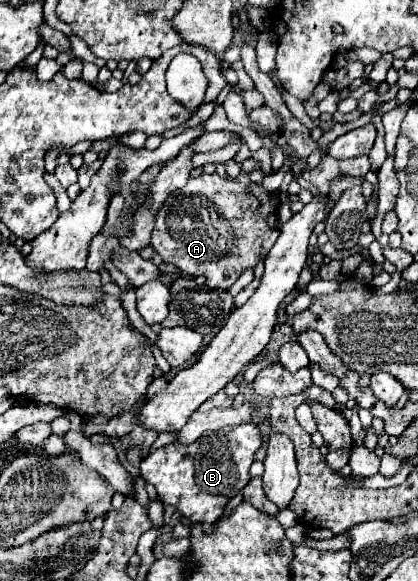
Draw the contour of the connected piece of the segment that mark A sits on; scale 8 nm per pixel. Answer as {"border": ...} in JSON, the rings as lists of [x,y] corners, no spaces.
{"border":[[[214,172],[214,174],[202,174],[202,176],[198,176],[198,178],[190,178],[190,182],[186,184],[186,188],[184,188],[182,194],[170,194],[170,196],[168,196],[164,208],[158,212],[158,218],[156,218],[156,226],[154,226],[150,244],[152,244],[152,248],[156,250],[156,254],[162,256],[162,262],[178,266],[178,268],[180,268],[184,274],[188,274],[188,276],[206,276],[206,286],[210,286],[210,288],[226,288],[226,290],[228,290],[228,288],[240,278],[240,274],[242,274],[246,268],[254,268],[254,266],[266,256],[266,252],[272,248],[272,244],[276,242],[276,238],[278,238],[278,228],[280,228],[280,226],[278,226],[278,216],[276,216],[278,206],[280,206],[280,202],[278,202],[278,198],[276,198],[276,194],[266,192],[266,190],[264,190],[262,186],[258,186],[258,184],[246,184],[246,186],[244,186],[244,184],[234,182],[234,180],[224,180],[224,178],[220,178],[216,172]]]}

